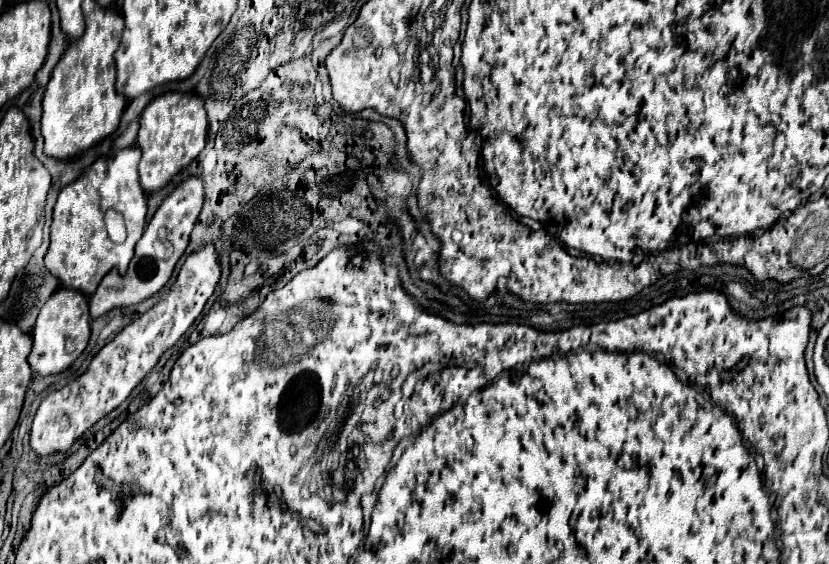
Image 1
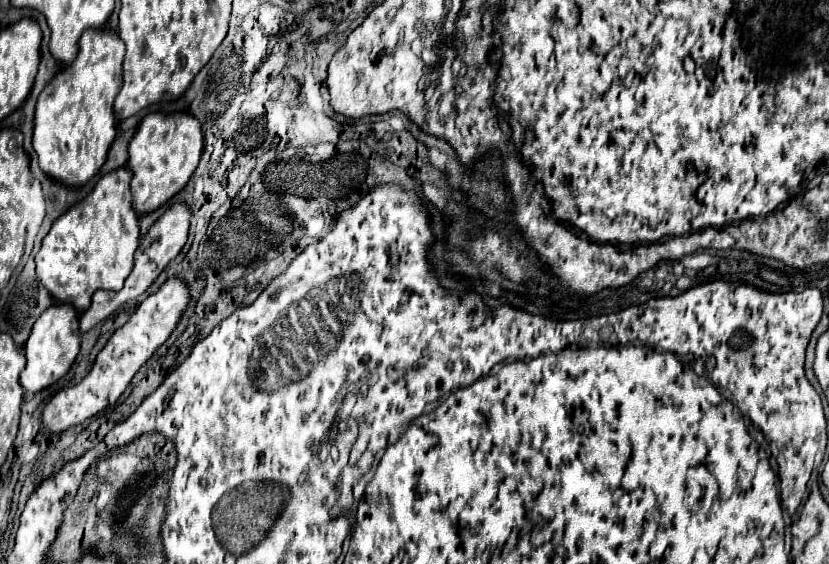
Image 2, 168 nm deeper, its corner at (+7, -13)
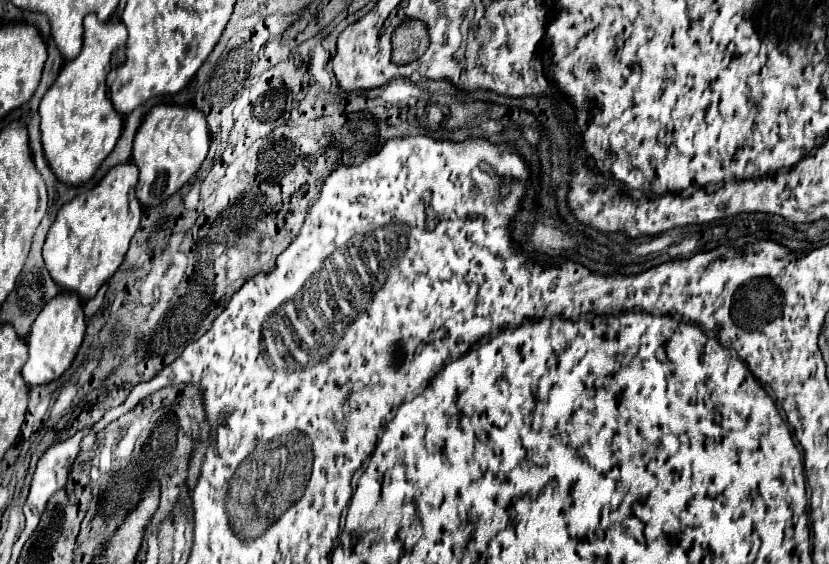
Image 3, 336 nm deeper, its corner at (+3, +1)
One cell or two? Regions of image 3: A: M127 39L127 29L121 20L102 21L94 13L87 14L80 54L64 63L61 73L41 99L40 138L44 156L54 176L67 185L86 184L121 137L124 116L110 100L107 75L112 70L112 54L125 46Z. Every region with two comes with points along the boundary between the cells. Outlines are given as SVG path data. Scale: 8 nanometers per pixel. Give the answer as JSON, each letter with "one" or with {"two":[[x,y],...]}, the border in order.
{"A":"one"}

